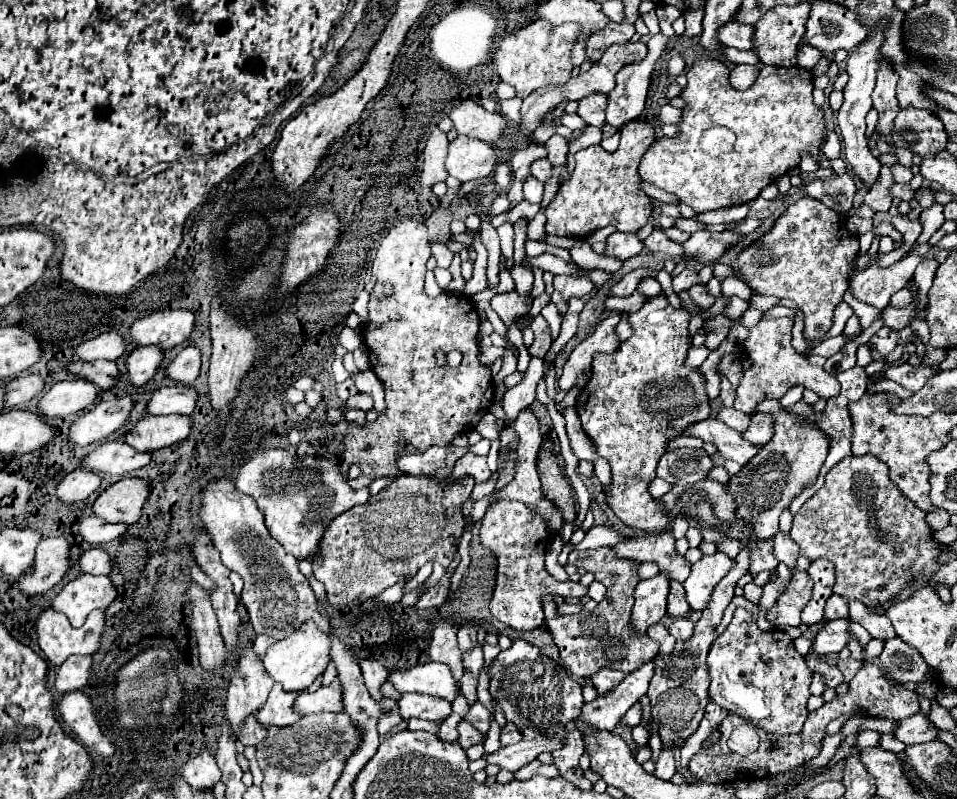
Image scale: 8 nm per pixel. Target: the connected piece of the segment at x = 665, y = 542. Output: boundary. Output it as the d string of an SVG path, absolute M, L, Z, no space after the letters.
M669 529L663 533L643 533L635 537L625 537L611 547L615 555L635 559L635 561L653 561L659 565L661 573L667 573L675 581L685 581L691 565L675 553L675 537Z

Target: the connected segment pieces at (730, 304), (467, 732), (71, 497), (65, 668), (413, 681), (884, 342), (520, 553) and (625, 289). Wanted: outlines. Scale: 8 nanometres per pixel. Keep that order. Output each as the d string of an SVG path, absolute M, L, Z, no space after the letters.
M731 295L731 297L727 299L727 305L725 305L723 313L725 313L729 319L739 319L745 309L747 309L747 301L743 301L743 299L737 297L737 295Z
M461 721L461 723L457 725L457 733L459 733L457 743L461 745L463 751L467 751L471 745L475 745L477 741L481 741L481 737L483 737L483 733L479 733L479 731L477 731L471 723L467 723L467 721Z
M75 469L57 483L55 491L57 491L57 499L61 499L63 503L77 503L77 501L85 501L89 495L99 491L99 485L101 485L101 477L97 473Z
M87 655L69 657L55 671L55 691L67 693L73 689L81 689L89 677L89 665L91 665L91 657Z
M423 663L407 669L393 669L387 675L387 681L401 693L423 693L431 697L443 697L453 701L457 695L455 679L447 665L443 663Z
M892 331L892 336L887 336L885 338L880 338L877 335L871 337L871 343L876 345L875 347L885 356L893 351L893 349L898 345L898 334L896 331Z
M497 501L483 517L481 543L497 555L497 585L489 609L501 623L513 629L527 631L543 625L541 593L555 593L565 599L587 594L588 589L578 582L558 581L547 573L545 553L548 542L549 531L543 519L519 501Z
M635 269L635 271L627 273L621 281L617 281L617 283L607 291L607 295L613 295L613 297L629 297L631 293L635 293L637 283L639 283L643 277L649 277L649 271L647 271L647 269Z

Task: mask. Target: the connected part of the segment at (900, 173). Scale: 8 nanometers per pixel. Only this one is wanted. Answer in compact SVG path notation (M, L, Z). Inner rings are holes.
M901 164L894 165L891 168L891 171L895 183L908 183L914 176L909 168L904 167Z

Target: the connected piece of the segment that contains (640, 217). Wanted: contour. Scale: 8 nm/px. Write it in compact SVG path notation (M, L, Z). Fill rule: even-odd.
M631 121L621 129L621 141L615 153L605 151L601 145L591 145L587 149L577 151L573 155L575 169L571 171L569 179L563 181L559 193L545 209L547 233L585 239L607 225L613 225L617 227L617 231L627 233L639 231L651 217L651 197L647 197L639 189L637 167L653 141L653 125L645 121Z

